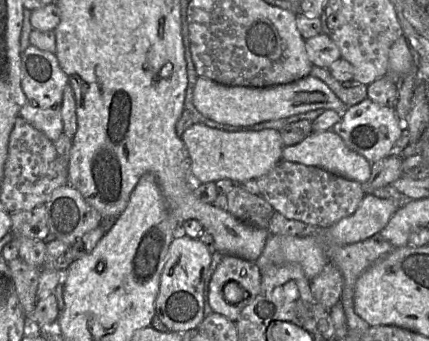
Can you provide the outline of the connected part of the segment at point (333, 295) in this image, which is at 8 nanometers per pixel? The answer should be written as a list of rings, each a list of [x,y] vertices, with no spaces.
[[[330,261],[323,271],[311,281],[311,292],[319,304],[330,310],[340,301],[343,286],[342,273]]]

